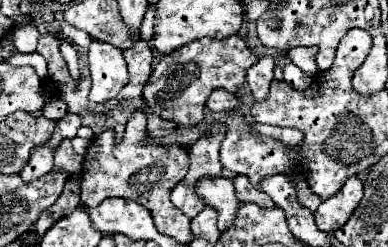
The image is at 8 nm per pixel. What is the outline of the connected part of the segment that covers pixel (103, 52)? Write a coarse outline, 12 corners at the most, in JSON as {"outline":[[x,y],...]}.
{"outline":[[93,41],[91,103],[111,101],[129,81],[123,51]]}

